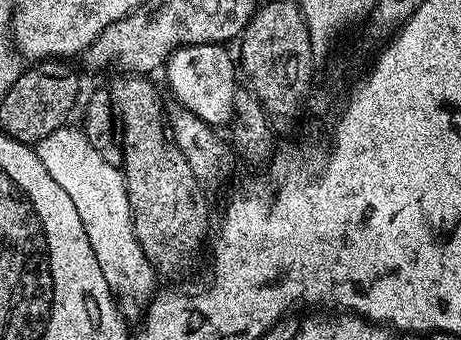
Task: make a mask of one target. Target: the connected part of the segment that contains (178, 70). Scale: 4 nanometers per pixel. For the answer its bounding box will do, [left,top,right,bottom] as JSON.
[165,45,237,127]

